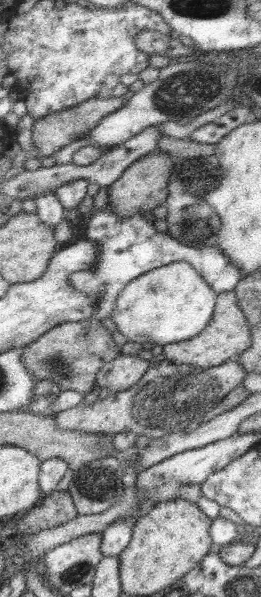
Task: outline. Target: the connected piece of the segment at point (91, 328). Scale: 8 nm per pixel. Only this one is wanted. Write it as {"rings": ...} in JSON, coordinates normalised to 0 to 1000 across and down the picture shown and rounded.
{"rings":[[[364,531],[215,544],[96,580],[84,588],[77,606],[123,626],[130,638],[184,635],[226,653],[272,653],[314,662],[356,652],[375,618],[456,595],[456,583],[429,570],[421,554]]]}

